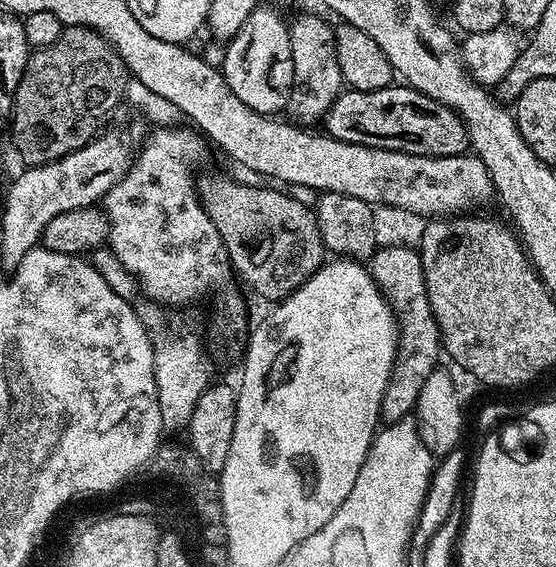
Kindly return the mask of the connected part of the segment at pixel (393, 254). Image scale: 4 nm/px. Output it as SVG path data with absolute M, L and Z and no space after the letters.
M411 245L379 247L373 252L367 267L396 318L396 364L392 367L392 375L380 401L380 416L385 423L397 422L415 411L422 386L437 369L436 361L442 358L440 329L430 308L430 298L426 296L419 249Z

